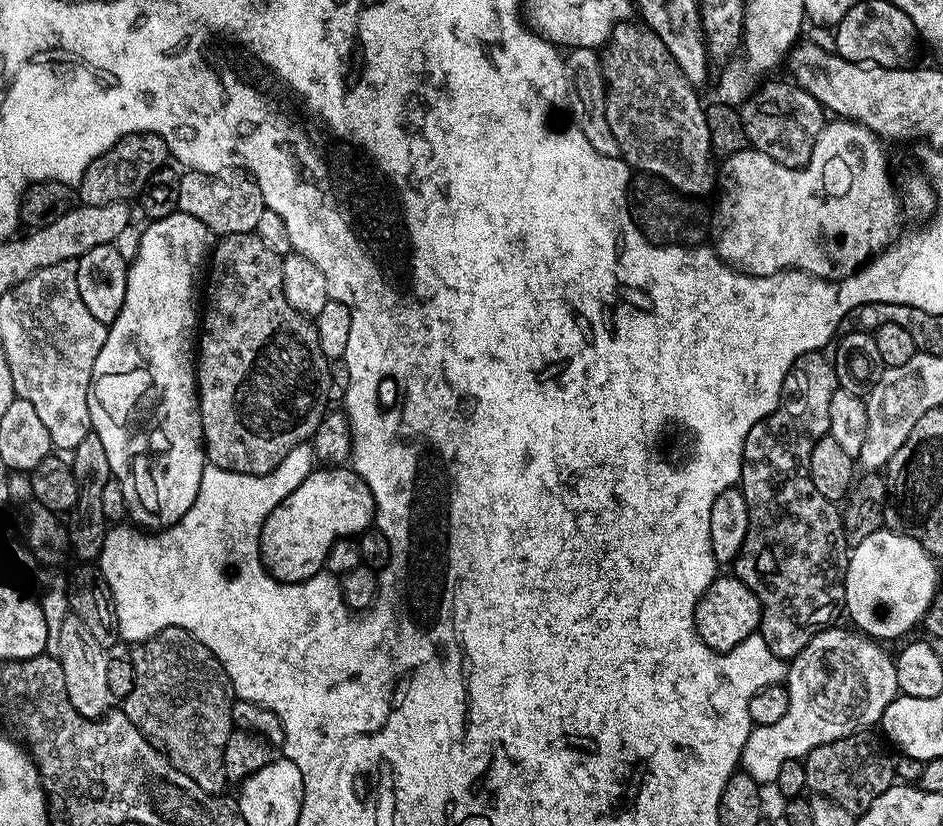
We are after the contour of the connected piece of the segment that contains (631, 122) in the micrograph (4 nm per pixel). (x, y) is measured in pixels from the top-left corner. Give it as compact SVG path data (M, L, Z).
M640 22L619 24L602 49L600 65L608 87L606 122L610 122L614 142L618 142L620 156L629 169L663 180L667 187L676 189L682 196L704 198L711 188L713 191L718 184L718 160L710 142L710 126L706 126L706 108L703 103L700 105L701 93L693 88L686 74L678 70L678 62L674 62L662 38Z

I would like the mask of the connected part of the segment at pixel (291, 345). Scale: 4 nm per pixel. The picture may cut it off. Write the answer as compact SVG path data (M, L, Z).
M230 232L221 235L215 241L210 252L210 265L212 273L208 276L208 301L202 304L202 327L198 332L198 359L196 360L196 390L200 397L200 417L204 431L204 450L206 460L213 468L254 474L262 476L270 474L272 470L294 446L309 443L313 439L320 424L323 422L330 406L330 374L328 365L330 361L322 354L322 346L318 346L318 330L309 317L303 316L290 302L282 290L282 258L262 242L255 232Z

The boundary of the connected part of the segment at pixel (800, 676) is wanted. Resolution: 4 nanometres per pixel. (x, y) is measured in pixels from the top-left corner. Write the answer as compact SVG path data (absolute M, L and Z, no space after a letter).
M829 626L816 635L809 644L801 650L799 654L792 657L790 667L786 672L786 687L788 689L788 697L790 698L790 706L786 706L786 715L783 718L778 718L778 722L774 722L770 726L755 726L752 733L746 738L746 746L742 746L742 754L740 755L739 767L746 774L750 774L750 778L754 778L761 786L775 785L780 767L785 762L791 760L803 760L810 750L814 750L818 746L822 746L826 742L834 742L838 738L846 738L853 736L856 732L862 732L871 729L873 726L879 725L882 714L886 710L886 706L890 706L890 702L894 702L896 697L901 695L900 687L898 686L898 670L893 653L887 652L883 643L877 642L859 631L848 628L836 628L837 626Z

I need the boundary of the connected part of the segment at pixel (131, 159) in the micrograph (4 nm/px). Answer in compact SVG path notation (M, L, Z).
M136 132L133 136L124 136L106 154L94 158L90 166L86 166L86 174L82 174L78 185L80 204L90 206L106 206L110 202L128 202L139 197L146 186L150 174L169 163L170 153L166 142L153 132Z

